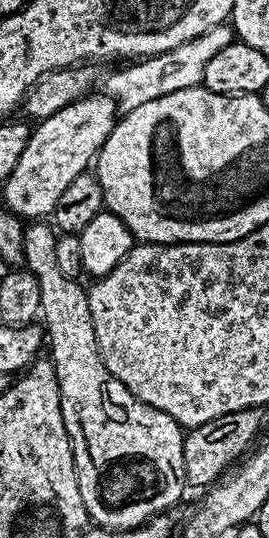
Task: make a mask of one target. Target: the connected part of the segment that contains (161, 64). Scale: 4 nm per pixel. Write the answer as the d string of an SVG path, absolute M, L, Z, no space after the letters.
M223 23L204 31L204 35L196 35L188 43L180 43L180 47L172 47L172 51L164 51L155 57L144 57L135 60L127 69L118 69L106 77L105 92L118 102L123 114L132 112L144 103L152 103L152 99L160 99L160 95L185 94L192 87L202 85L204 67L224 47L235 44L236 34L229 24Z

